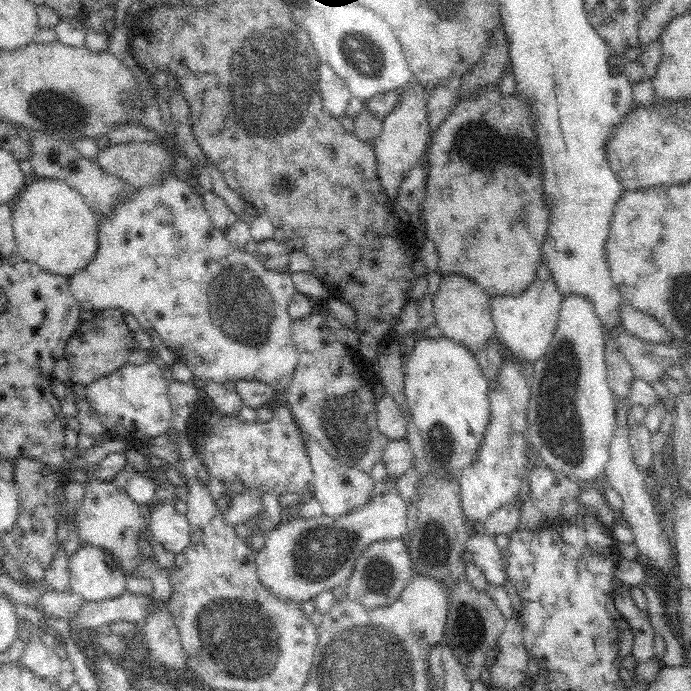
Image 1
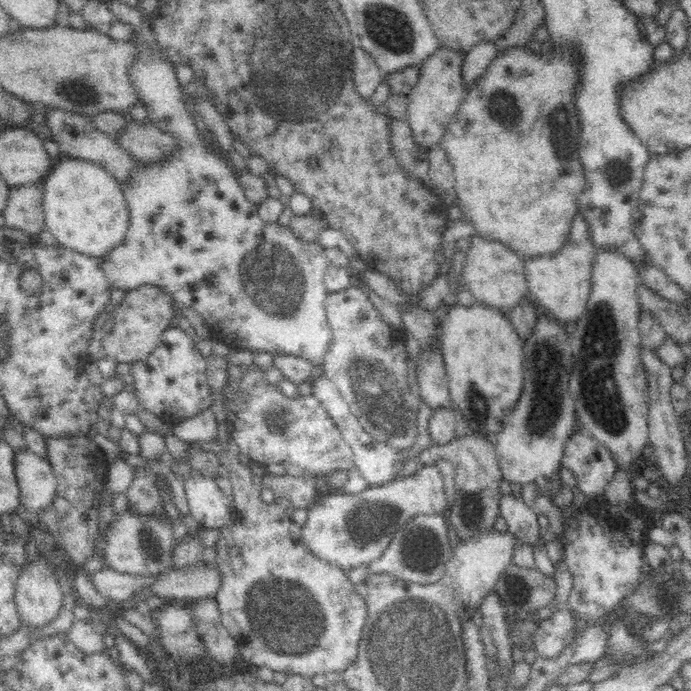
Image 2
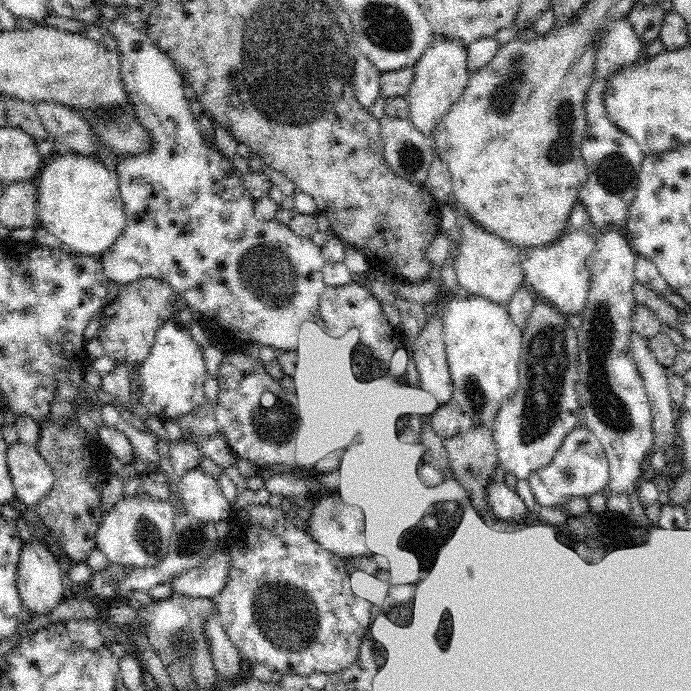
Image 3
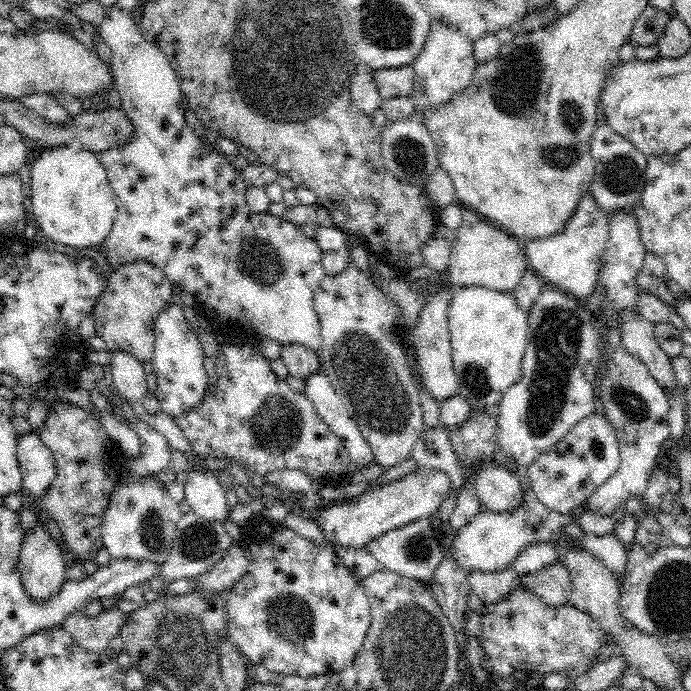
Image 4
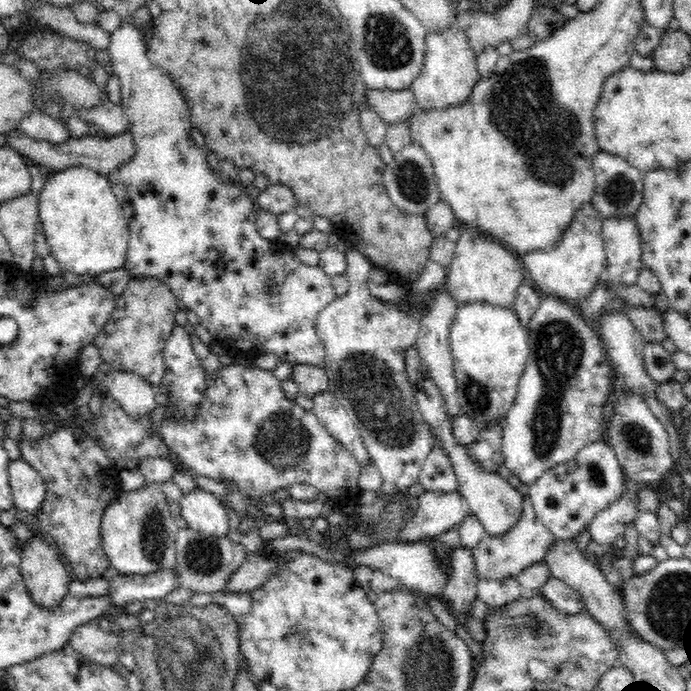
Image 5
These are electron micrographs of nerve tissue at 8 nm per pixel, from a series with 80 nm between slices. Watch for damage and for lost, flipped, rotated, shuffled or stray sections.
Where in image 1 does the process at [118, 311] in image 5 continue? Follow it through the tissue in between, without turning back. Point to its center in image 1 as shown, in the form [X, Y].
[98, 349]

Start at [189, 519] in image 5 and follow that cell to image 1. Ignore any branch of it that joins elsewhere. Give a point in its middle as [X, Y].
[171, 529]

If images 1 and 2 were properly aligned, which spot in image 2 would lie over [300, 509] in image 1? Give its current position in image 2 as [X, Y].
[341, 486]

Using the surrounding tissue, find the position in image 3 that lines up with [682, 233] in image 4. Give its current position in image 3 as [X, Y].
[671, 233]

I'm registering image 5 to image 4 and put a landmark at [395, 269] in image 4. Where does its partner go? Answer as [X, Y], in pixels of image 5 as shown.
[402, 293]

